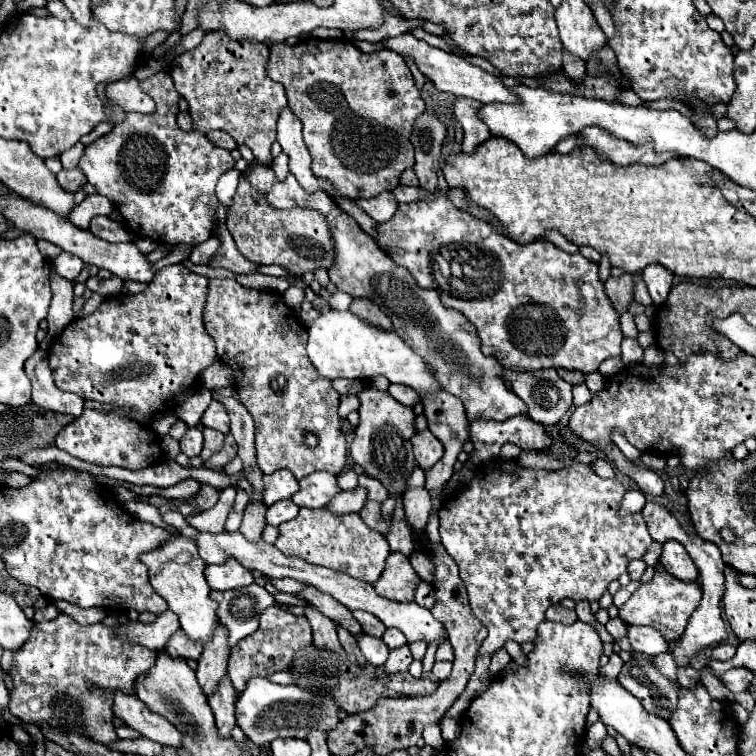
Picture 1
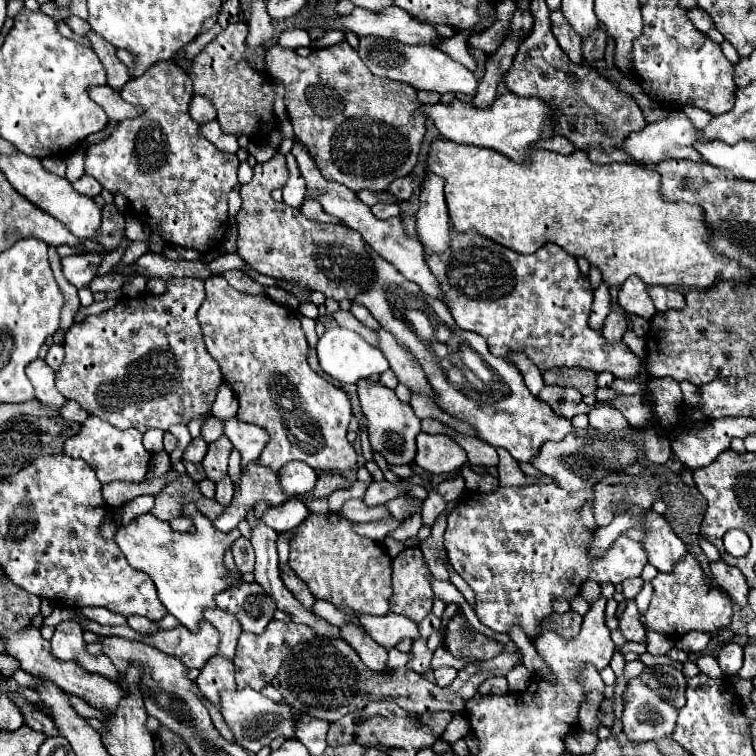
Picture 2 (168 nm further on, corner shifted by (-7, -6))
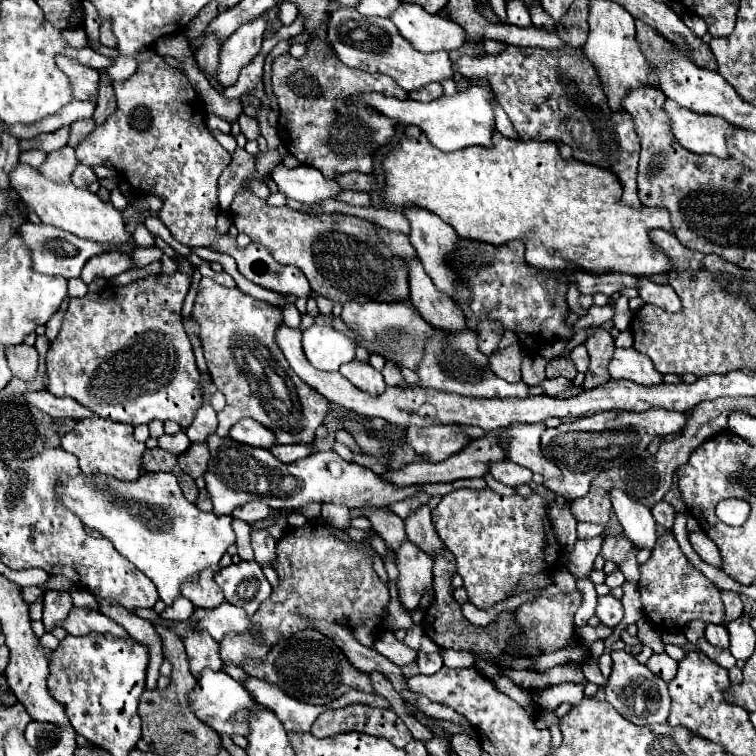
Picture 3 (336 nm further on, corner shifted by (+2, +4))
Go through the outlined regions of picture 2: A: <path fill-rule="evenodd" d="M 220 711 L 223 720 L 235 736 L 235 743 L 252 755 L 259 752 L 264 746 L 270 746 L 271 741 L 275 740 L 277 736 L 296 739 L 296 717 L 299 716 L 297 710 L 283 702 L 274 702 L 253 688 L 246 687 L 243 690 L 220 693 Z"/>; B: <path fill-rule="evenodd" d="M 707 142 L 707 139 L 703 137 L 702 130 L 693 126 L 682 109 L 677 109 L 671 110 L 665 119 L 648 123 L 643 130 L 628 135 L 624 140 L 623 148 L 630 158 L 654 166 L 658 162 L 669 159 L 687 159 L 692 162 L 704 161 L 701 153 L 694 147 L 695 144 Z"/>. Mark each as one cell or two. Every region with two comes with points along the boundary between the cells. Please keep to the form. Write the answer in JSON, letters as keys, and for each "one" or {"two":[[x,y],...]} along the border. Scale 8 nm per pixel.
{"A":"one","B":"one"}

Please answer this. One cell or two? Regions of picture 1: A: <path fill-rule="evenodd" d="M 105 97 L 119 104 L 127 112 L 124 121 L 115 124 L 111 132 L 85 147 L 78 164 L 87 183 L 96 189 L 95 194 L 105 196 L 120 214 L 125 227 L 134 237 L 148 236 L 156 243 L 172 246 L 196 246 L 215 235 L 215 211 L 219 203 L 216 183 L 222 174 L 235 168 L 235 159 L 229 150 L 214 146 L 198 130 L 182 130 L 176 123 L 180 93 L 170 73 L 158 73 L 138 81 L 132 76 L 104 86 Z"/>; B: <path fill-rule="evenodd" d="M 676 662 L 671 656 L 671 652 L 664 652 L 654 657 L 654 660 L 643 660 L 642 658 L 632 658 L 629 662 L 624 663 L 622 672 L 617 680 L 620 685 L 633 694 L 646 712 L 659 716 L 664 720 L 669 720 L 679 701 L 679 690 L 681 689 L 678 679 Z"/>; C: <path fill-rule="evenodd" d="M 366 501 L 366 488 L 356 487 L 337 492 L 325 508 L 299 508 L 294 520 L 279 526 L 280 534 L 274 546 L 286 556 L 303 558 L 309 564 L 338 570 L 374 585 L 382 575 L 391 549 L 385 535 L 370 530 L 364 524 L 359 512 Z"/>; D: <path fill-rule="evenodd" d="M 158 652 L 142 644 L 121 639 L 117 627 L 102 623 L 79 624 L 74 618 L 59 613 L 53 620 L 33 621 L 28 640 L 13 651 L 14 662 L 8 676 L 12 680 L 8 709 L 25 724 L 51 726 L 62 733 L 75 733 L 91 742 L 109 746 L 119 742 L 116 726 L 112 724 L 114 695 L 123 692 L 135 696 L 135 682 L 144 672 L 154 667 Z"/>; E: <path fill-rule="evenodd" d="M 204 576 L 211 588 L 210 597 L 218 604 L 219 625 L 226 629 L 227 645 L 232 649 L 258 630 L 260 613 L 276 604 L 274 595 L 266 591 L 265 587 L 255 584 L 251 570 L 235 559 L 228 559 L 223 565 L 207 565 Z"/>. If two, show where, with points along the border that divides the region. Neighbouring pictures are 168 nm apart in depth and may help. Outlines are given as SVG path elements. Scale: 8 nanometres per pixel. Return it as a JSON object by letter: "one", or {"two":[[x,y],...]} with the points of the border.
{"A":{"two":[[140,81],[141,88],[153,100],[155,109],[151,113],[127,113]]},"B":{"two":[[649,662],[663,673],[678,690]]},"C":{"two":[[325,509],[336,515],[352,512],[358,513]]},"D":"one","E":{"two":[[254,584],[250,583],[224,591],[211,591]]}}

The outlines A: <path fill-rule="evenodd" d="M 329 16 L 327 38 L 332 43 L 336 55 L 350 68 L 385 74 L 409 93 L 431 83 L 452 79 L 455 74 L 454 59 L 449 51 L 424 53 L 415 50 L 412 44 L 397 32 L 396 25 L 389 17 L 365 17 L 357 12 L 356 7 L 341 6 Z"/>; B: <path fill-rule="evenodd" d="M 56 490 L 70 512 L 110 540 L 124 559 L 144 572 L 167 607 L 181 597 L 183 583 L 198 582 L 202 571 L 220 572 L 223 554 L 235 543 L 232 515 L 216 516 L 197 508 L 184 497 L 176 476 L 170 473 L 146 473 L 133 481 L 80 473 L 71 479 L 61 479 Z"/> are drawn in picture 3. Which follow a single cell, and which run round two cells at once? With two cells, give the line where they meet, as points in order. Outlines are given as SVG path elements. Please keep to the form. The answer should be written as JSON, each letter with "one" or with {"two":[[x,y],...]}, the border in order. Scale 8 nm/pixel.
{"A":"one","B":"one"}

